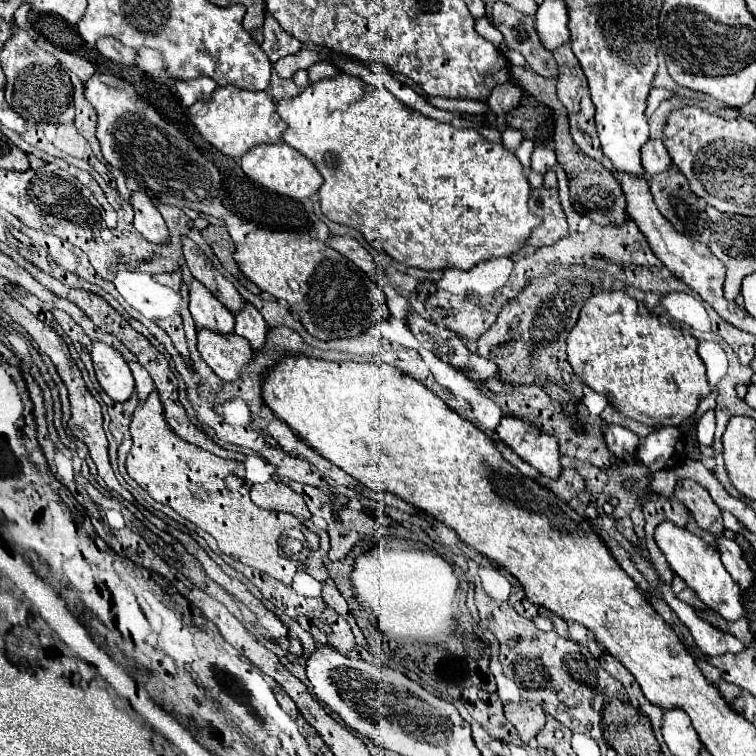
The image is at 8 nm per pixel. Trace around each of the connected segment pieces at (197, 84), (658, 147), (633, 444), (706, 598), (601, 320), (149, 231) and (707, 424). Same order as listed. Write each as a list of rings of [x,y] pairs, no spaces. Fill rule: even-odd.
[[[190,78],[190,80],[176,80],[176,90],[184,106],[192,106],[198,100],[206,100],[218,84],[210,78]]]
[[[650,140],[642,146],[642,162],[646,164],[646,174],[662,174],[672,168],[672,158],[668,156],[662,140]]]
[[[612,424],[604,426],[602,432],[604,432],[604,442],[606,442],[608,450],[614,456],[630,462],[638,450],[638,446],[640,446],[640,438],[634,432],[626,430],[622,426],[612,426]]]
[[[662,522],[656,528],[654,538],[656,538],[658,548],[664,552],[672,572],[680,576],[706,606],[710,606],[714,612],[718,612],[728,622],[736,622],[744,616],[744,606],[740,602],[740,590],[736,582],[732,580],[732,576],[728,574],[728,570],[724,568],[720,554],[712,546],[708,546],[702,538],[694,536],[686,528],[676,526],[674,522]]]
[[[600,292],[582,306],[580,318],[568,334],[568,362],[574,374],[606,396],[616,412],[646,426],[680,426],[696,412],[700,398],[710,394],[696,346],[694,336],[662,322],[628,294]]]
[[[134,192],[130,204],[134,208],[134,228],[148,242],[166,246],[170,242],[170,230],[158,208],[152,204],[152,200],[144,192]]]
[[[708,410],[702,414],[702,418],[698,420],[698,442],[702,446],[712,446],[712,438],[714,438],[714,430],[716,430],[716,418],[714,418],[714,410]]]

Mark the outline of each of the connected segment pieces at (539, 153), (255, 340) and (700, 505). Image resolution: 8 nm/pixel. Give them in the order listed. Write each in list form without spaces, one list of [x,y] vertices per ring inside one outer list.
[[[538,146],[532,152],[532,170],[538,174],[546,174],[556,166],[556,154],[552,148]]]
[[[248,304],[240,314],[236,314],[236,326],[234,332],[246,340],[250,340],[252,348],[256,352],[260,352],[266,346],[266,338],[268,338],[268,324],[262,318],[262,314]]]
[[[682,480],[678,492],[674,492],[674,498],[690,508],[698,528],[702,528],[704,532],[712,532],[714,536],[724,536],[722,510],[714,504],[710,494],[700,484],[694,484],[692,480]]]

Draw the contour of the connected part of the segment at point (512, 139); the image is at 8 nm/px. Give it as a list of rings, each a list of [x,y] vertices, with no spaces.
[[[508,128],[508,130],[504,130],[504,134],[502,134],[502,142],[504,142],[504,146],[506,146],[508,150],[516,150],[516,148],[522,144],[522,134],[520,134],[518,130]]]

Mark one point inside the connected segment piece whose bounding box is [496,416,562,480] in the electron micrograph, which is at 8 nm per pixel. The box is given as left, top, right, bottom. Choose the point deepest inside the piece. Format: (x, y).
(536, 447)

